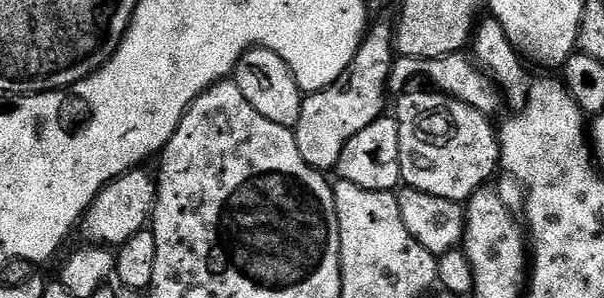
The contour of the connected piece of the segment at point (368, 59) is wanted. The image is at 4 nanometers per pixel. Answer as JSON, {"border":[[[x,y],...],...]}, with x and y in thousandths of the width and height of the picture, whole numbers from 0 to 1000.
{"border":[[[624,77],[619,91],[616,81],[575,235],[546,292],[507,315],[500,329],[488,450],[495,513],[502,513],[502,540],[508,540],[508,554],[533,581],[550,577],[568,513],[568,487],[575,487],[588,446],[601,446],[608,419],[639,383],[637,342],[647,329],[644,262],[652,208],[652,81]]]}

